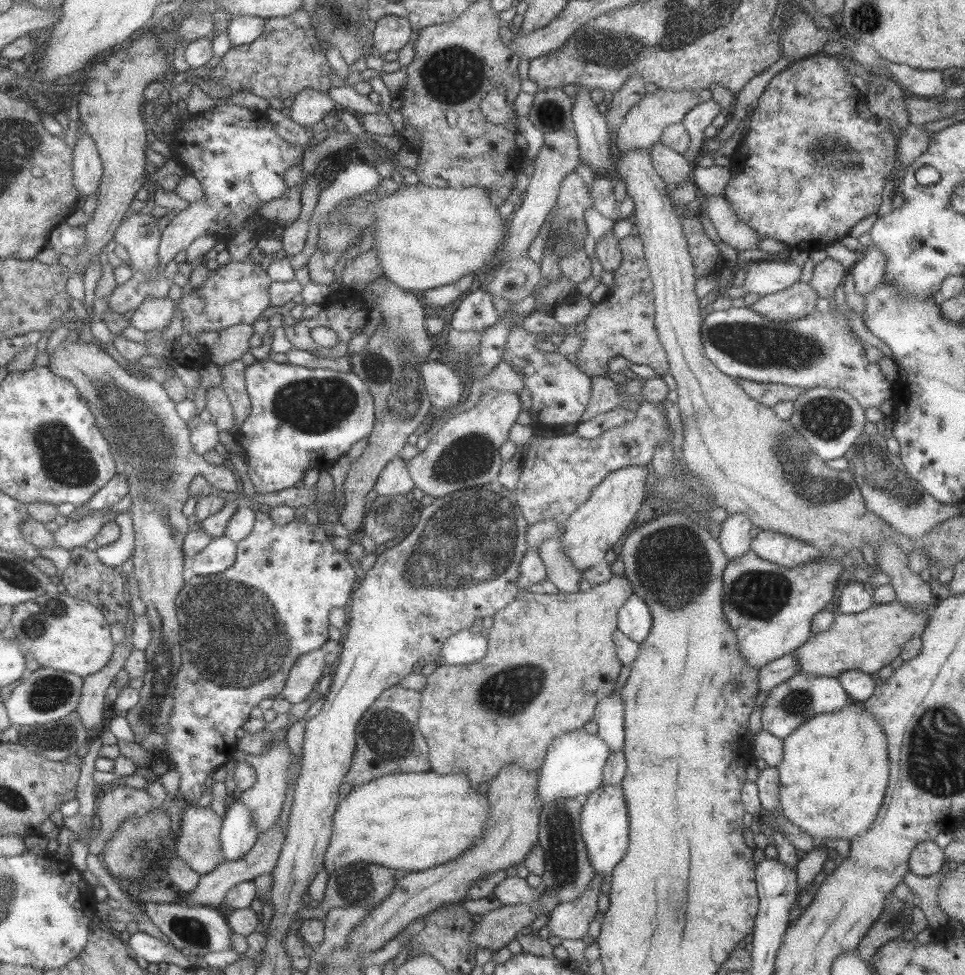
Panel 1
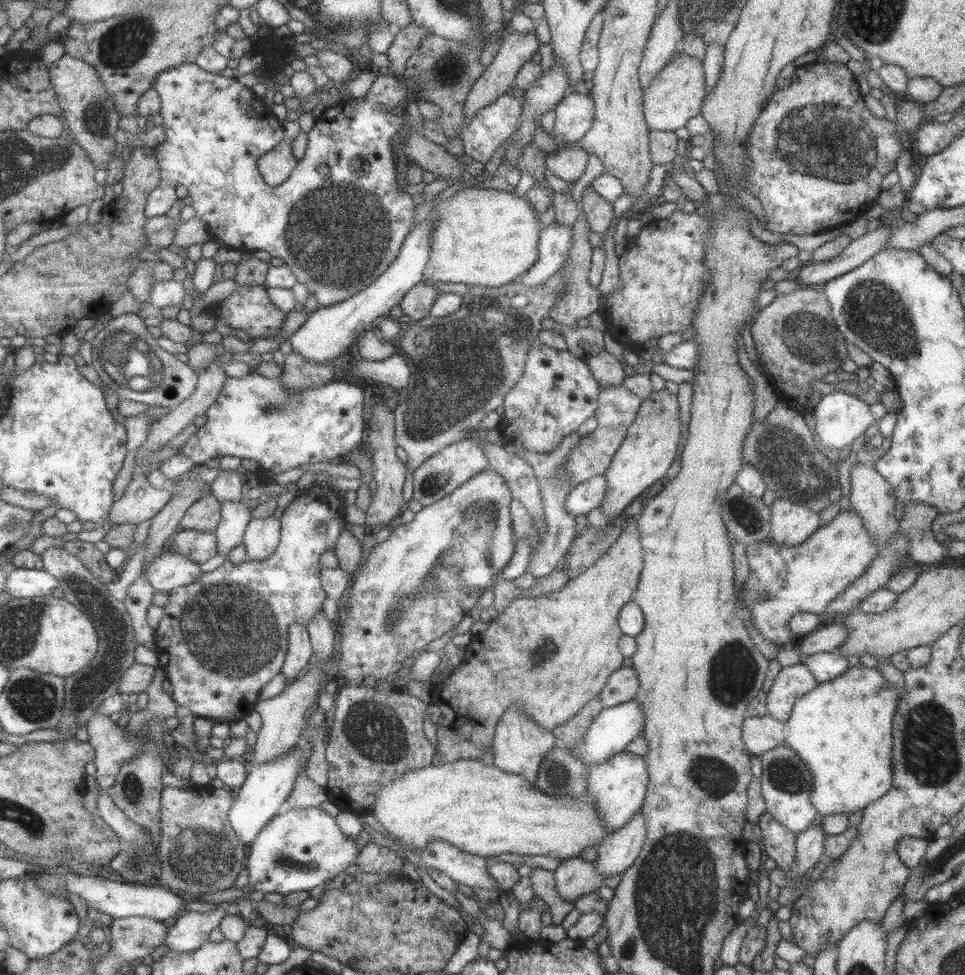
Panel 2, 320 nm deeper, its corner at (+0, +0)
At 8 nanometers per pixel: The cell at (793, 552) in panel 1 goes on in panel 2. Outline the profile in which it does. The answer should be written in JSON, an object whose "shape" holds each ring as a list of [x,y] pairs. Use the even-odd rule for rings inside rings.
{"shape":[[[776,498],[770,513],[771,542],[781,546],[802,544],[822,523],[814,510],[786,498]]]}

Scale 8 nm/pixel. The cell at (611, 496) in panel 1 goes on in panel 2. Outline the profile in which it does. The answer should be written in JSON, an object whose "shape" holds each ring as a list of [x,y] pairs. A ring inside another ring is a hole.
{"shape":[[[667,389],[652,391],[651,398],[639,404],[635,420],[626,428],[624,437],[604,472],[606,491],[600,507],[607,520],[613,520],[645,488],[649,488],[659,478],[665,477],[677,452],[679,434],[681,420],[675,394]]]}

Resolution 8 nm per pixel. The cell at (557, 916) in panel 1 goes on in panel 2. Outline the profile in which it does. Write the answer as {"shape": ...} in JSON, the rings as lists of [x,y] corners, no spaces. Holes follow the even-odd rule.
{"shape":[[[641,812],[621,828],[604,835],[597,846],[597,856],[593,861],[603,878],[620,874],[637,858],[646,841],[645,820]]]}

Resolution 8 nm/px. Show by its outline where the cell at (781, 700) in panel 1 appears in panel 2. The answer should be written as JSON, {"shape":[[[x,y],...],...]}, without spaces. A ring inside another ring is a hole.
{"shape":[[[800,662],[782,666],[766,692],[766,714],[780,721],[789,718],[793,703],[818,682]]]}

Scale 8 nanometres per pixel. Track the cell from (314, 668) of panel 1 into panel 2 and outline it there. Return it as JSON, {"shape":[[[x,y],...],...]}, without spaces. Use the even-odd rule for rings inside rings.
{"shape":[[[292,622],[287,627],[287,646],[280,671],[291,682],[301,675],[313,659],[313,649],[306,628]]]}

